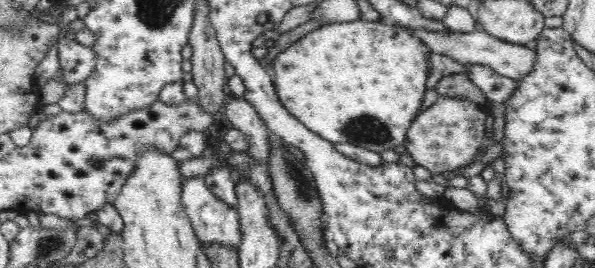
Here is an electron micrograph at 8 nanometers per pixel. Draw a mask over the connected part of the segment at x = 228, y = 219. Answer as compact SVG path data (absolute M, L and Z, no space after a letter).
M187 179L182 186L182 204L191 220L200 247L216 244L239 251L241 244L240 207L224 204L205 184L204 179Z

